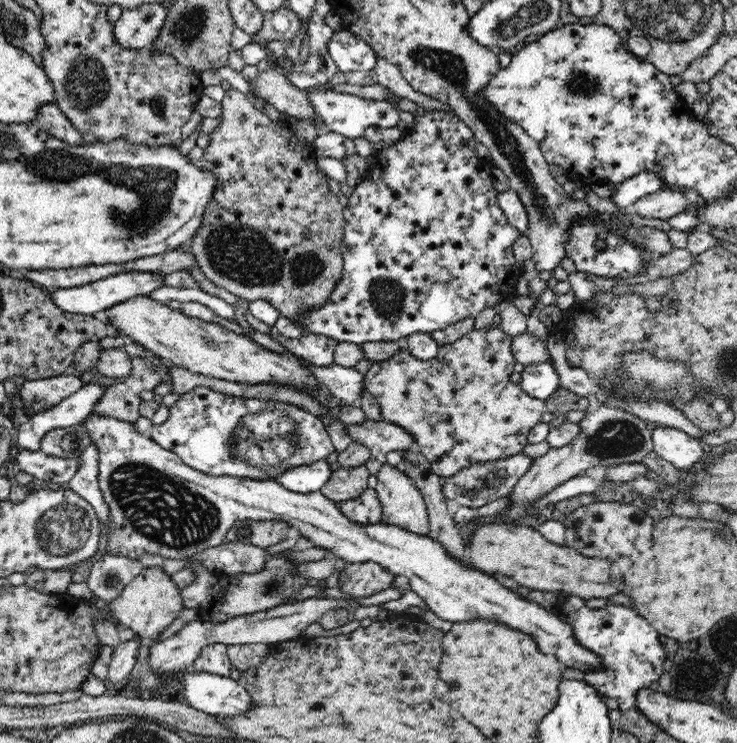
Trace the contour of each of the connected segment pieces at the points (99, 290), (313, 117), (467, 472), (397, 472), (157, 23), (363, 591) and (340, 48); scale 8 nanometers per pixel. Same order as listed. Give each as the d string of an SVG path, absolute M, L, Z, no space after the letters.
M121 272L104 277L102 280L96 280L96 282L90 282L90 284L84 284L84 286L50 289L48 297L52 299L56 307L60 307L60 310L66 313L101 316L105 310L115 307L116 304L160 288L162 286L162 278L164 278L164 275L160 273Z
M276 67L259 71L254 81L262 100L268 101L280 113L285 113L290 118L294 117L298 121L304 120L309 122L309 124L313 124L320 133L328 131L326 124L314 111L307 98L307 94L314 92L314 90L331 89L328 83L309 89L294 88Z
M523 452L516 456L488 463L474 463L472 466L457 472L454 476L446 477L443 495L450 500L456 500L462 506L480 508L494 500L504 498L518 482L519 478L532 466L536 458L526 456Z
M384 463L376 474L375 491L380 499L382 516L380 522L392 524L417 535L427 535L430 532L428 507L422 493L413 480L396 466Z
M148 3L125 10L114 23L114 40L126 49L148 49L166 20L166 5Z
M373 562L348 563L340 572L338 588L352 598L370 597L388 589L395 577L392 572Z
M342 28L328 40L328 52L339 70L348 75L356 70L370 71L376 66L373 48L360 36Z

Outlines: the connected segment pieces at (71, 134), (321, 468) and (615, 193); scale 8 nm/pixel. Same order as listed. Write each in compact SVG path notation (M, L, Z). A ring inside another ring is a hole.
M48 104L40 108L40 116L36 122L39 130L55 136L56 139L70 146L83 145L83 137L71 124L71 121L59 110L57 104Z
M322 459L308 465L292 466L276 474L272 480L292 492L308 493L320 491L331 474L330 463Z
M643 172L610 188L610 200L621 208L632 208L639 198L652 194L660 188L666 188L666 183L660 179L659 175Z

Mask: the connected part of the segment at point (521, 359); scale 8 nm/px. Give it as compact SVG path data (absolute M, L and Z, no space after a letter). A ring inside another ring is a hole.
M527 330L512 336L511 345L516 363L526 366L548 362L549 350L546 339L540 339Z

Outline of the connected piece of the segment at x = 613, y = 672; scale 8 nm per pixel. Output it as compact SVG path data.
M571 595L566 600L561 599L553 611L572 625L576 640L584 648L602 657L603 671L586 671L584 680L600 693L616 700L617 710L626 712L635 709L634 696L638 690L649 687L665 672L662 667L665 661L664 642L660 634L656 634L657 631L644 618L626 606L588 608L584 599Z

